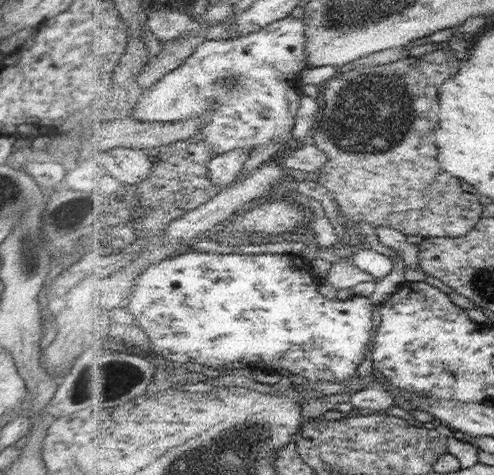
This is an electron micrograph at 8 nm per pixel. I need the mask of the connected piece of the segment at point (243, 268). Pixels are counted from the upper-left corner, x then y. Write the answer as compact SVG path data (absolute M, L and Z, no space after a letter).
M181 250L178 255L173 255L157 263L151 263L137 278L136 285L130 296L130 310L137 317L140 325L147 331L157 354L165 354L167 358L175 359L175 362L189 362L192 358L199 359L201 364L207 366L229 366L233 362L255 362L259 364L264 361L264 368L269 370L288 370L292 374L299 374L310 380L310 382L344 382L353 380L359 374L359 366L365 362L371 338L375 336L377 328L373 324L373 314L378 310L373 306L370 297L356 295L348 300L329 299L321 294L319 284L313 272L310 271L308 260L301 262L297 256L291 253L280 254L215 254L199 253L193 250Z

